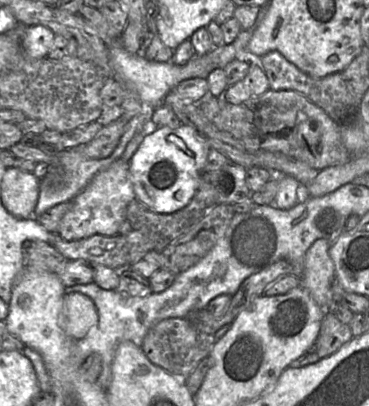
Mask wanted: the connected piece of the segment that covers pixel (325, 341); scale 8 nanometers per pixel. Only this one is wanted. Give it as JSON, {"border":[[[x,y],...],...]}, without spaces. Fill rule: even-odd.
{"border":[[[326,311],[314,351],[323,359],[334,354],[351,339],[353,333],[350,326],[340,322],[332,311]]]}

